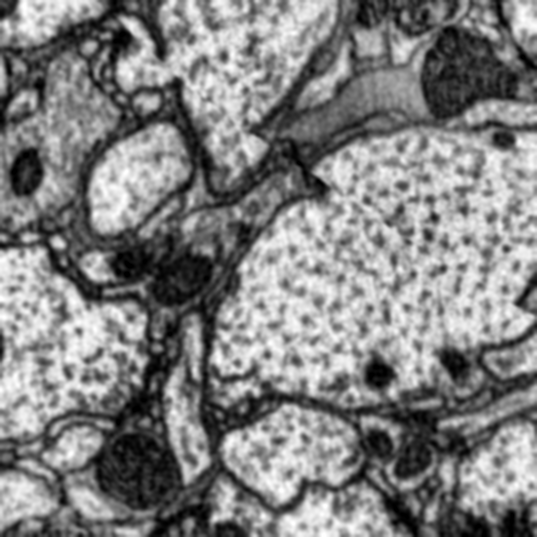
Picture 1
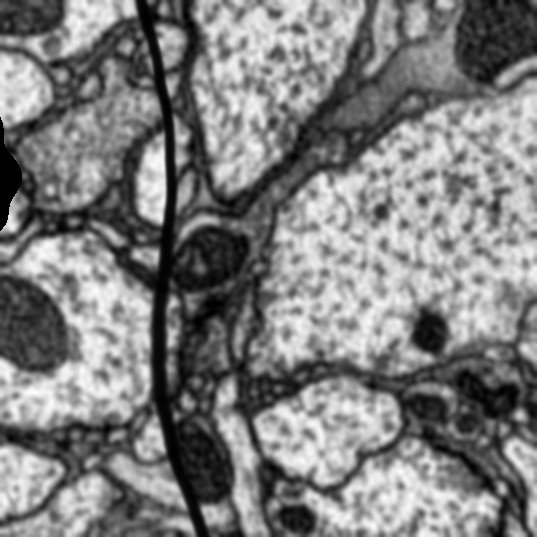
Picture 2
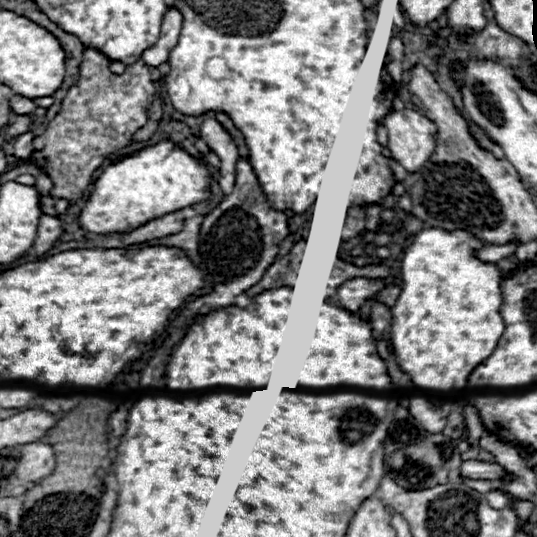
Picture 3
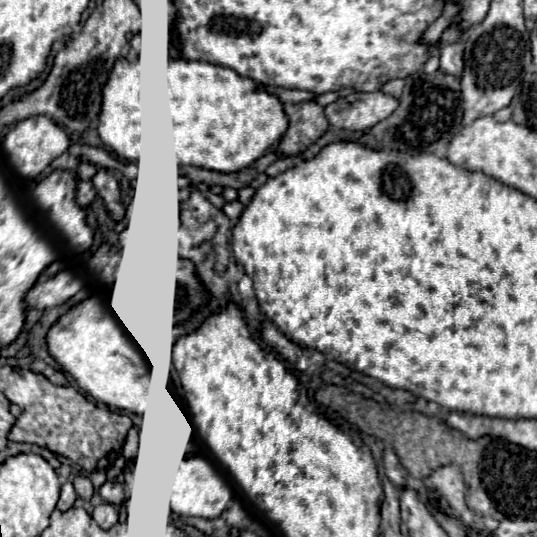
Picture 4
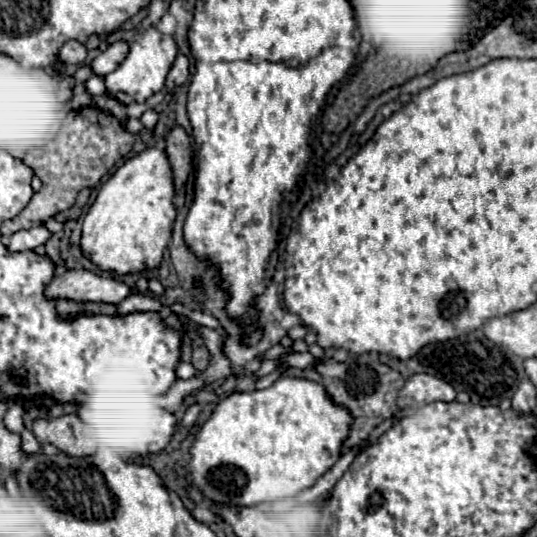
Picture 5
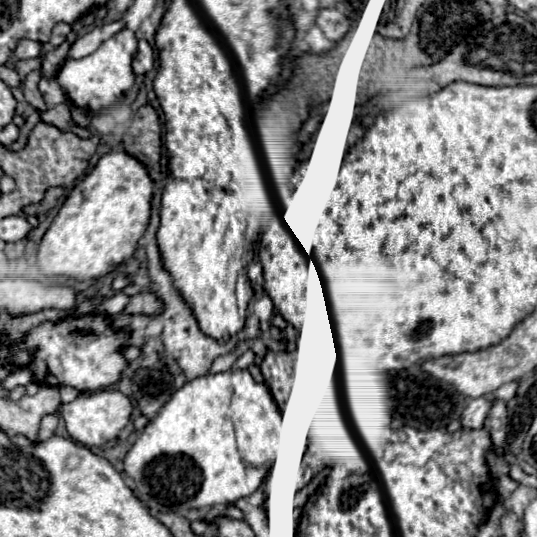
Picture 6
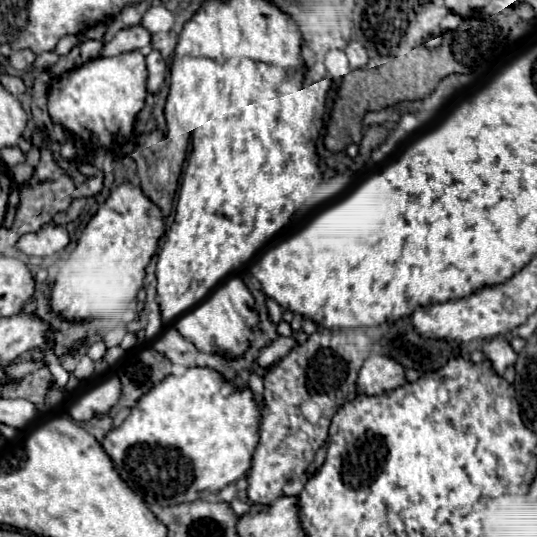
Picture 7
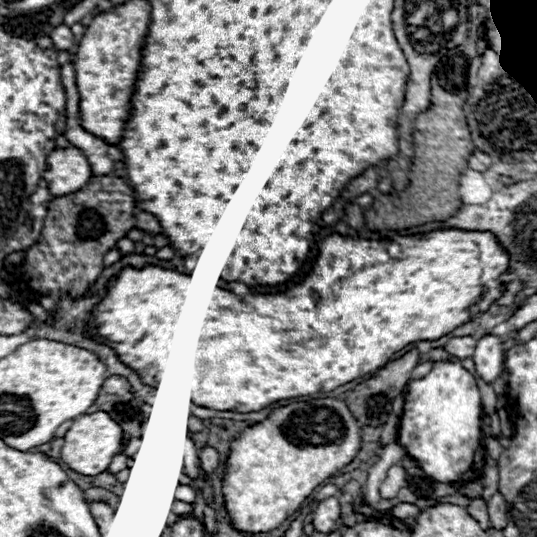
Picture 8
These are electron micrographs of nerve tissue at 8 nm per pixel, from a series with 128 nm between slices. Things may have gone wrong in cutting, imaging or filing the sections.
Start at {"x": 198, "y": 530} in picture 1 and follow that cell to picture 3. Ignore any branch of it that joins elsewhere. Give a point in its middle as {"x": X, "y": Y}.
{"x": 493, "y": 253}

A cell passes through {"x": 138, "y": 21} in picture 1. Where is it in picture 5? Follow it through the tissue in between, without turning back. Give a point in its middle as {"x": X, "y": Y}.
{"x": 143, "y": 74}

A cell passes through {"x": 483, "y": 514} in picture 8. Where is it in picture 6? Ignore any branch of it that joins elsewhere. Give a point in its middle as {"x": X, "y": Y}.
{"x": 8, "y": 75}

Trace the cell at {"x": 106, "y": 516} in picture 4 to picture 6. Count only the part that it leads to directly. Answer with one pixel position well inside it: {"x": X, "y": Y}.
{"x": 28, "y": 49}

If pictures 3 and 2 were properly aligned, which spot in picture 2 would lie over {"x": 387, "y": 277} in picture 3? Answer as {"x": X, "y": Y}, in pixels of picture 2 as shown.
{"x": 256, "y": 379}

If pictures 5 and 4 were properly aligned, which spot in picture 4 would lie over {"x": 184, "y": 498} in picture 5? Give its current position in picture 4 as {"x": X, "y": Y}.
{"x": 60, "y": 64}

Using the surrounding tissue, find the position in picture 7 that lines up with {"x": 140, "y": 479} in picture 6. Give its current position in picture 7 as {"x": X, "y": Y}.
{"x": 134, "y": 465}

